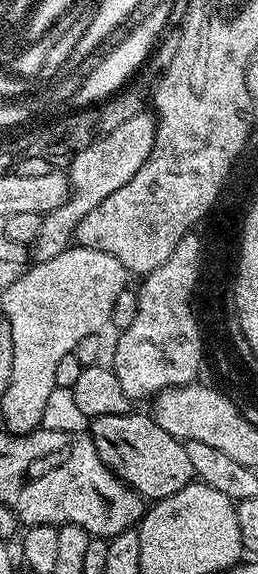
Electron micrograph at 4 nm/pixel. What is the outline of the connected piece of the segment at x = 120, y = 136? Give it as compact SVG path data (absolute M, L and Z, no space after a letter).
M146 110L135 114L128 122L115 126L115 130L98 135L86 148L78 152L67 168L72 192L65 205L45 216L43 230L39 230L39 238L31 246L31 256L34 261L50 260L63 254L74 239L79 222L103 202L119 186L127 186L135 174L139 174L139 166L147 162L153 149L153 139L157 133L157 121L152 111Z

